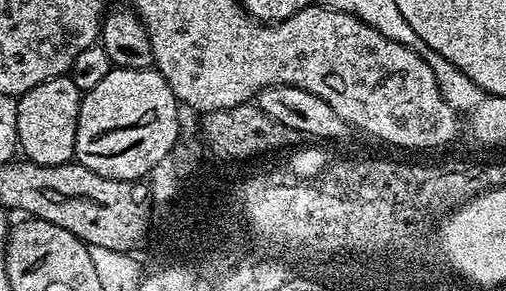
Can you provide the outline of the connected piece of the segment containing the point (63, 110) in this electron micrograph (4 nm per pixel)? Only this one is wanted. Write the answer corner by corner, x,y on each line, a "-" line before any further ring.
68,76
52,78
17,98
17,144
26,159
40,166
74,161
75,132
83,92

